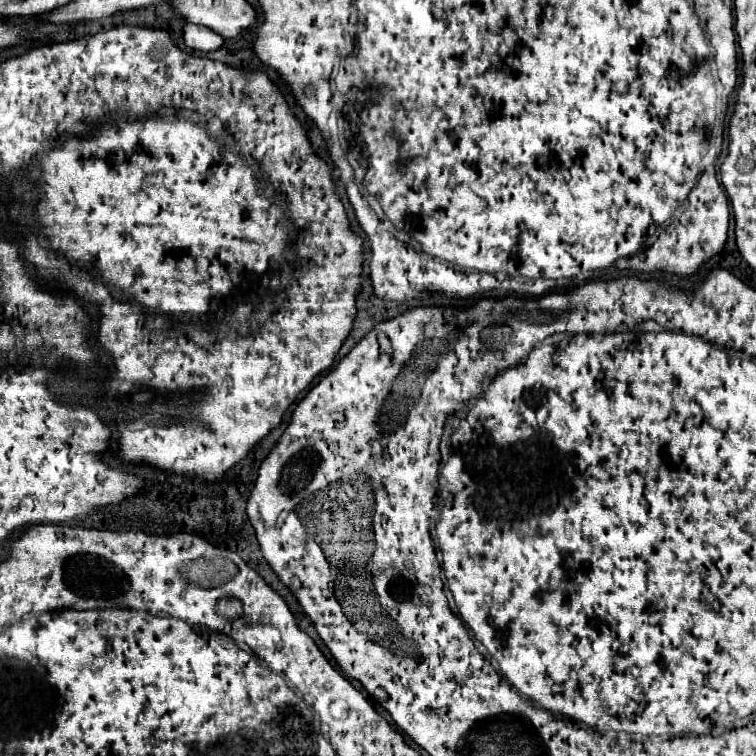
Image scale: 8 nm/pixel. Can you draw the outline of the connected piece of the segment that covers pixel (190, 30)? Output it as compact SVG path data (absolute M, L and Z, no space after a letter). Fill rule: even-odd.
M185 24L185 46L191 50L201 50L201 52L211 52L211 50L219 50L223 46L223 38L221 36L213 36L213 32L205 26L197 26L197 24Z

